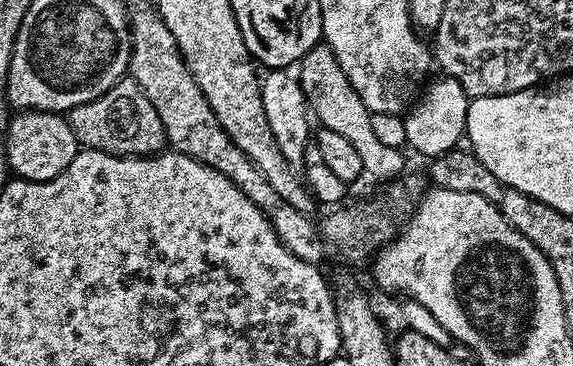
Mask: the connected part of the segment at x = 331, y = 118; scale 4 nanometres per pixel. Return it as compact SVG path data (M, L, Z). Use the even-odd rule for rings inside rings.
M313 46L302 57L296 70L296 77L302 86L311 115L317 121L319 118L325 129L337 132L348 139L348 144L352 144L352 148L356 148L357 154L360 155L360 164L367 175L371 174L374 178L394 178L399 173L398 178L406 170L405 153L396 148L388 148L388 144L381 142L372 132L371 112L364 104L364 100L356 96L356 88L352 88L348 76L344 76L344 68L340 68L340 60L336 60L329 46Z

